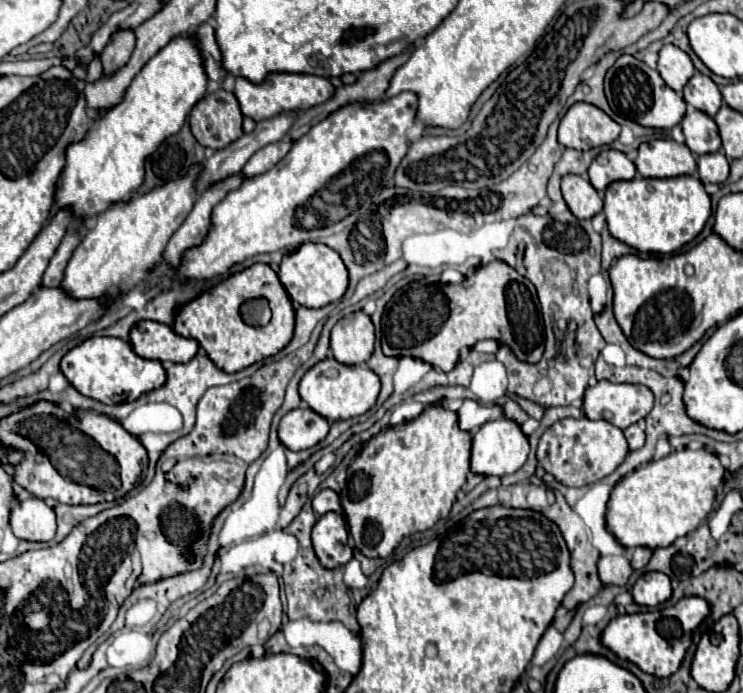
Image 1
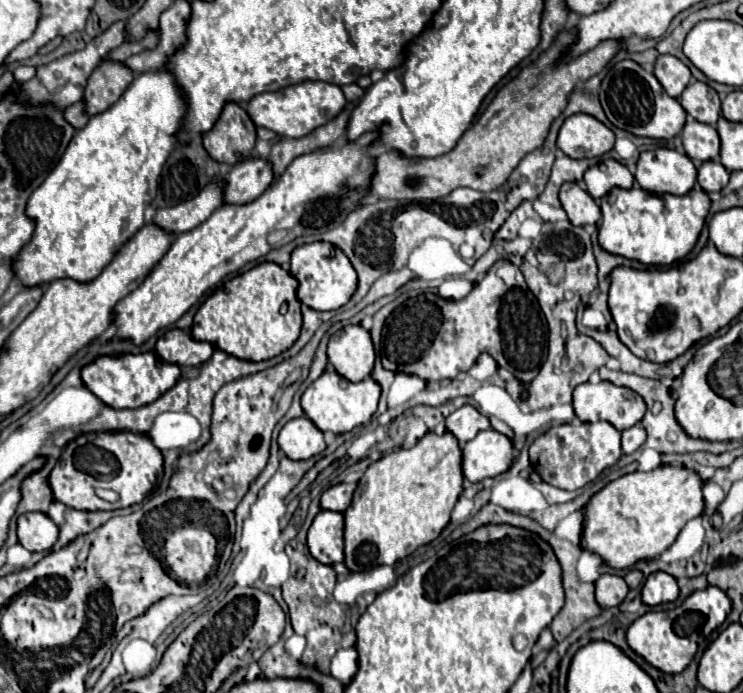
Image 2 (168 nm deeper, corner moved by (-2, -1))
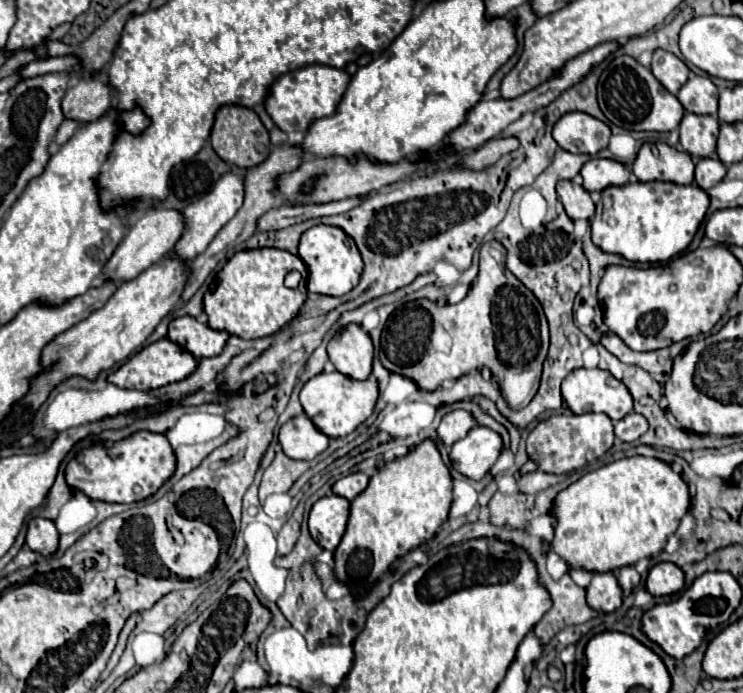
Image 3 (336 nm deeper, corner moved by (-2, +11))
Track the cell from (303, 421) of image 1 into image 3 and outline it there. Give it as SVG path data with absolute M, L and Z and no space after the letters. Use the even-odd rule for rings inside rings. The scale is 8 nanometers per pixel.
M306 414L290 418L280 428L280 444L284 454L294 460L312 460L328 448L328 436L324 436Z

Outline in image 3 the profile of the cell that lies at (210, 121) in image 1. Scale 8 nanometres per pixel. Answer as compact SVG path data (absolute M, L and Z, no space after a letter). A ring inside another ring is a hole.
M224 106L216 112L216 120L210 132L210 144L214 148L214 152L228 164L234 164L242 170L254 168L256 164L260 164L268 152L270 152L270 140L268 140L268 130L264 128L264 124L260 122L260 118L256 116L256 112L244 106Z

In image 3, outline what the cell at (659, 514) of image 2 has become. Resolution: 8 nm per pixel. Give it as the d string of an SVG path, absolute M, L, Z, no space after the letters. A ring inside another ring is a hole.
M646 456L622 458L584 474L556 496L552 514L558 524L550 546L572 568L582 566L594 572L618 570L664 550L668 536L676 532L680 518L688 510L688 484L670 464Z

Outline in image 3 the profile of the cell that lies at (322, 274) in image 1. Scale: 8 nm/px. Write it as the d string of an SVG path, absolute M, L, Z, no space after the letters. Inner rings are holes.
M324 224L312 226L302 234L298 256L308 268L308 282L306 282L308 292L316 292L322 296L342 296L350 292L358 284L364 266L354 240L346 236L344 230L336 226L324 226Z

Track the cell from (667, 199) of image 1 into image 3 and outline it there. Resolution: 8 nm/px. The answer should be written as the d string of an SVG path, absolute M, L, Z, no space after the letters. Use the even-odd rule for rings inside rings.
M634 182L624 186L608 186L602 190L602 202L598 202L596 216L592 218L592 240L604 252L620 254L630 262L666 262L682 252L694 238L700 222L706 216L710 198L698 184L680 186L672 182Z

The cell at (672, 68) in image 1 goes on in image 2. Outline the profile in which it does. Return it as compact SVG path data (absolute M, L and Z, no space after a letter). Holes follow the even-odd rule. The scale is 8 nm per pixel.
M668 54L658 56L654 76L658 78L662 88L672 98L678 98L684 92L684 88L690 84L690 78L692 78L688 66L680 62L676 56L668 56Z

